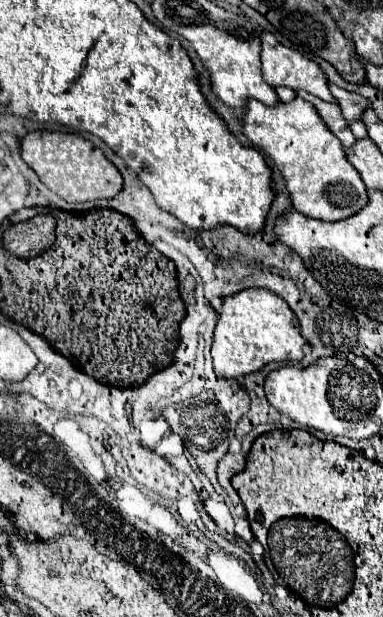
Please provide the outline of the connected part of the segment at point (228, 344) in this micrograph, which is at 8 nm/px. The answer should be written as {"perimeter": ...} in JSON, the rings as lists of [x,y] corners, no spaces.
{"perimeter":[[[247,288],[223,298],[219,320],[213,330],[213,368],[219,378],[239,378],[261,370],[269,362],[301,362],[303,336],[291,308],[269,290]]]}

